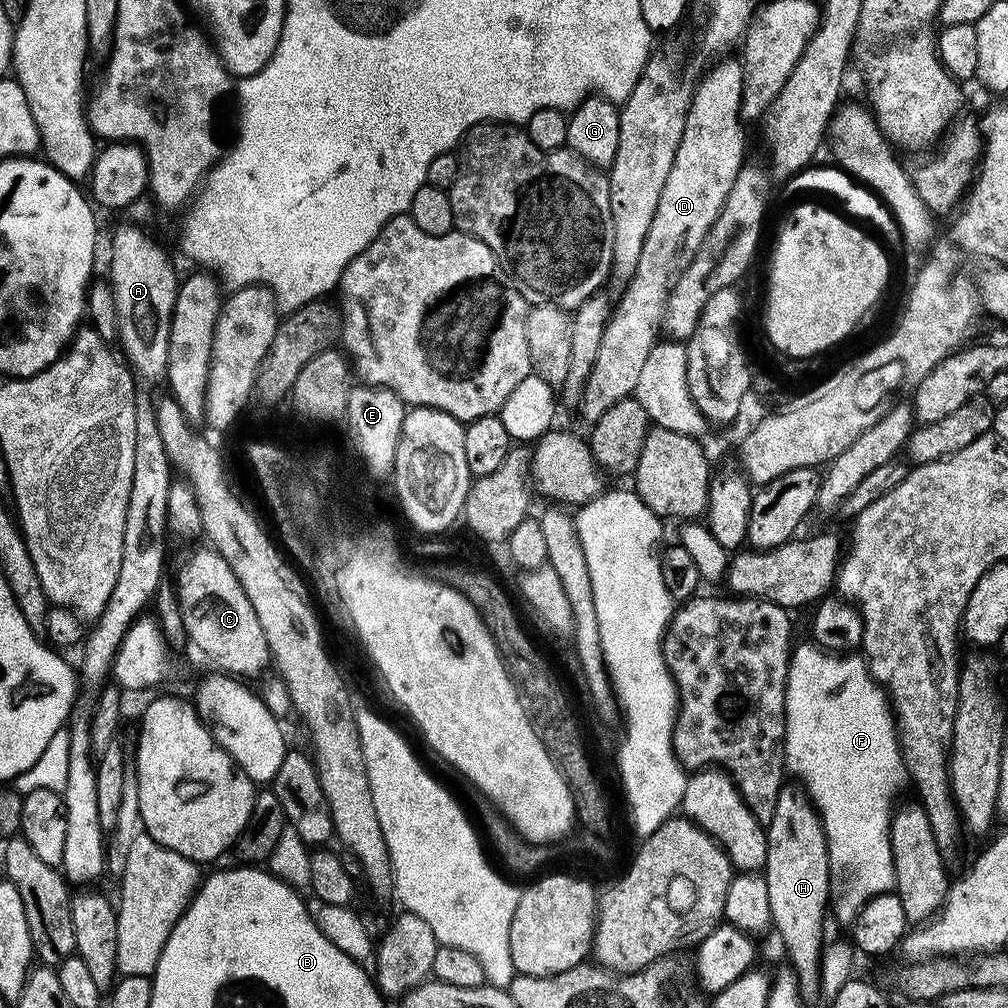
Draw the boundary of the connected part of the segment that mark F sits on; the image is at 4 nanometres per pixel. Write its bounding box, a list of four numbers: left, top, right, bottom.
[784,643,908,926]

